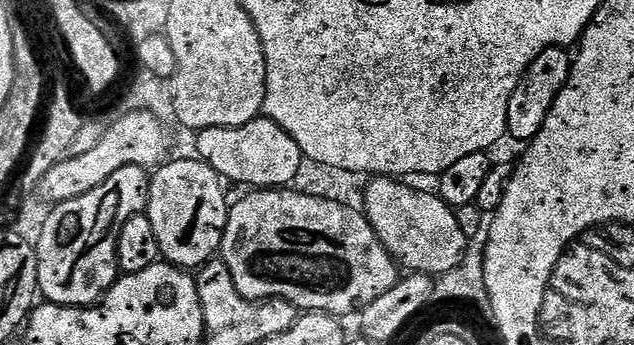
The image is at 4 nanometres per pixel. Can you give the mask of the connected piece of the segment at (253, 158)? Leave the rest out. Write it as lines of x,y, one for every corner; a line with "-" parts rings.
258,118
234,128
204,128
196,133
196,155
217,171
222,181
250,184
253,190
283,188
292,185
301,172
303,157
295,138
268,118

